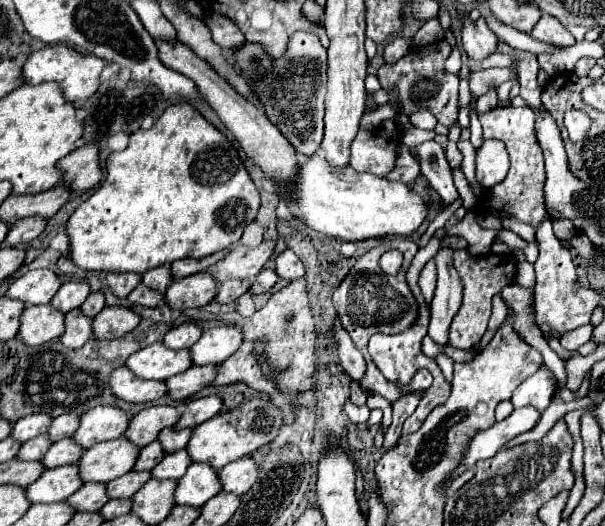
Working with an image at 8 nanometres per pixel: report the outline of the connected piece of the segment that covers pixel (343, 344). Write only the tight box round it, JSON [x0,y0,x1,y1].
[333,319,365,381]

